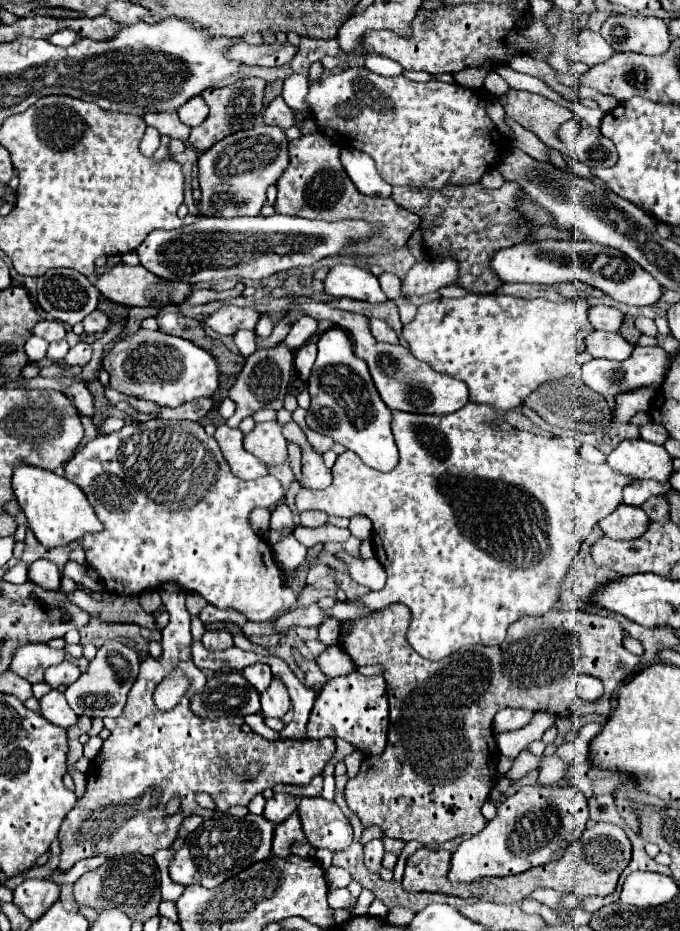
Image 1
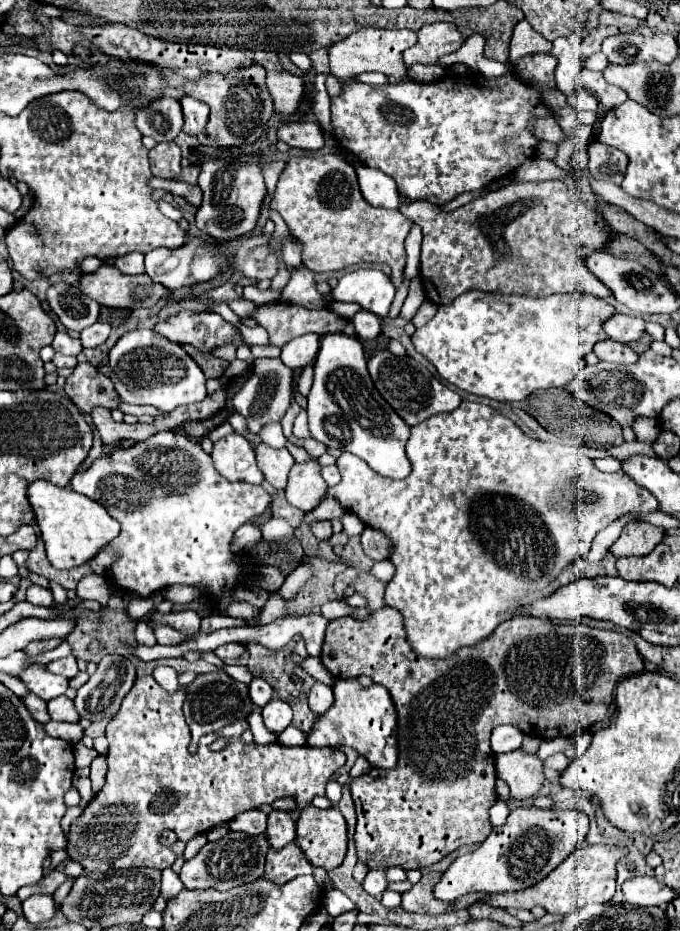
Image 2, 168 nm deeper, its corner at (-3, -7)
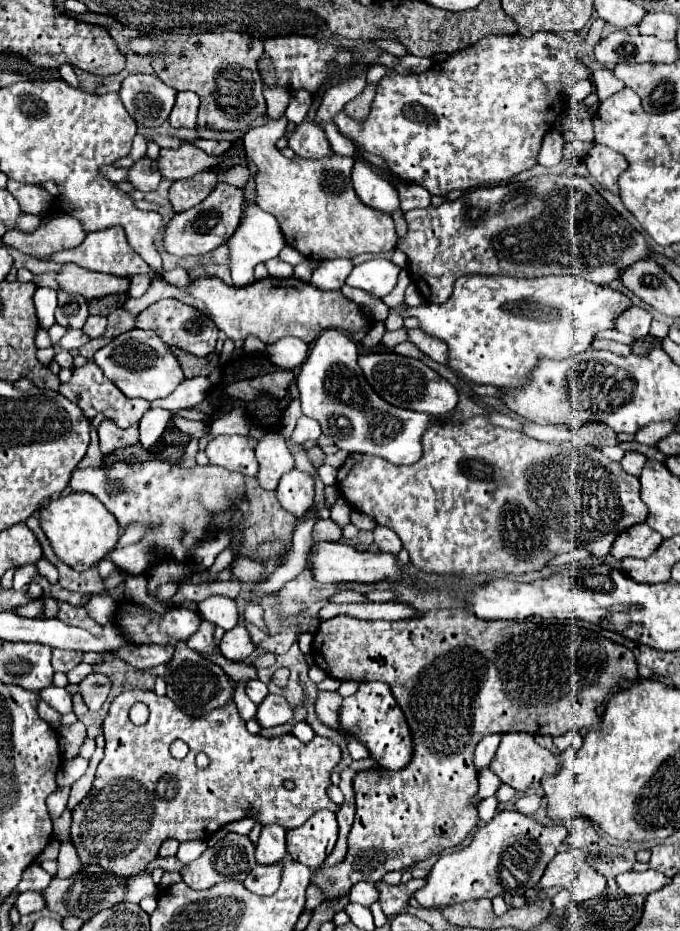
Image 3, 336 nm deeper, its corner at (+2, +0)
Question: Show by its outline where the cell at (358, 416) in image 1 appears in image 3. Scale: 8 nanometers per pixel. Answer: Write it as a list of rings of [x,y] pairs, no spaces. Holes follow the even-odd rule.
[[[324,330],[298,376],[302,412],[318,420],[322,432],[346,452],[380,456],[392,464],[418,462],[422,456],[422,434],[430,426],[432,416],[384,402],[370,388],[356,360],[358,348],[346,334],[340,330]]]

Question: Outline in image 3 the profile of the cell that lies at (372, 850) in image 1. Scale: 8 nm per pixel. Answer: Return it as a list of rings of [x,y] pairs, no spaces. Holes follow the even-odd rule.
[[[358,882],[358,886],[352,886],[350,894],[348,894],[350,902],[358,902],[362,906],[372,906],[378,898],[378,890],[376,884],[370,882]]]

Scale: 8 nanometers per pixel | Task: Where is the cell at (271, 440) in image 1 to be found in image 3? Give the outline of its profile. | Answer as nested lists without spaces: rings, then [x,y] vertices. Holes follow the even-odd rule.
[[[266,432],[256,444],[256,458],[260,462],[258,484],[264,490],[276,490],[282,474],[294,468],[294,456],[290,454],[286,440],[280,432]]]

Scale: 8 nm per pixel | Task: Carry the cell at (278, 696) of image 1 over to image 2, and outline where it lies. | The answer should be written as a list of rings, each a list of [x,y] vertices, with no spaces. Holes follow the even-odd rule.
[[[273,697],[261,711],[263,719],[265,719],[265,727],[271,731],[271,733],[281,733],[287,725],[291,725],[291,707],[289,703]]]

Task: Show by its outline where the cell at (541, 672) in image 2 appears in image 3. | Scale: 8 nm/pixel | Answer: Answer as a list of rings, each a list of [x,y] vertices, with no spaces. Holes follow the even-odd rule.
[[[466,608],[430,610],[420,618],[398,622],[334,616],[320,624],[310,654],[314,664],[332,678],[356,682],[382,680],[390,684],[414,736],[414,756],[404,770],[388,772],[378,766],[356,774],[356,820],[348,834],[348,854],[338,866],[318,868],[310,880],[314,886],[322,886],[326,906],[334,906],[336,900],[362,880],[378,882],[386,872],[410,868],[444,848],[458,846],[468,836],[478,824],[476,804],[468,806],[470,798],[478,792],[478,774],[472,756],[484,736],[494,732],[560,736],[596,726],[600,722],[596,708],[606,702],[608,694],[622,682],[638,678],[638,666],[628,648],[578,624],[480,620]]]

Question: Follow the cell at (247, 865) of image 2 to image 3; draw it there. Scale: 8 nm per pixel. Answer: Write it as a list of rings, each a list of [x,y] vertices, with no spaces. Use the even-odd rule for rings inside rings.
[[[228,834],[224,840],[220,840],[216,846],[206,848],[206,852],[196,858],[194,862],[186,864],[182,868],[182,880],[194,888],[194,890],[208,890],[218,882],[226,882],[226,880],[236,880],[236,882],[244,882],[246,876],[250,874],[250,870],[256,866],[254,860],[254,844],[248,840],[248,836],[240,836],[240,834]]]

